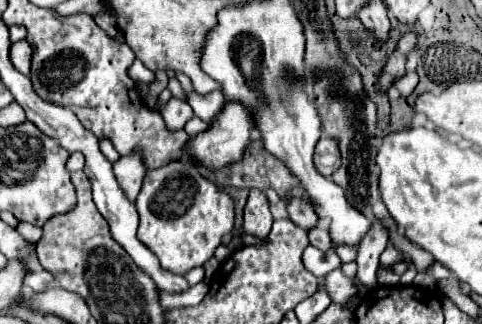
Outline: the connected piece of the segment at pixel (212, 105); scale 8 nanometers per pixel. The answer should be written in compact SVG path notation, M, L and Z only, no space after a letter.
M219 90L211 92L211 94L205 94L205 96L197 94L197 92L191 92L191 94L187 94L187 98L189 98L189 104L191 104L195 116L205 120L207 124L213 122L213 118L223 110L223 106L227 102L225 96Z

